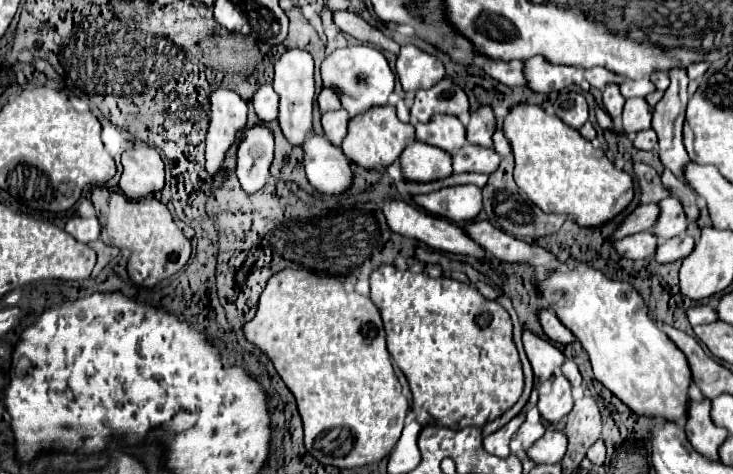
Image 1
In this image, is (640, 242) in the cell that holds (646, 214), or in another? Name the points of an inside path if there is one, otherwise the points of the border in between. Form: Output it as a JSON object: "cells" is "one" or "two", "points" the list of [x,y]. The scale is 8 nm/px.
{"cells":"two","points":[[612,242],[619,239],[623,239],[623,237],[628,237],[629,235],[634,235],[635,233],[651,231]]}

